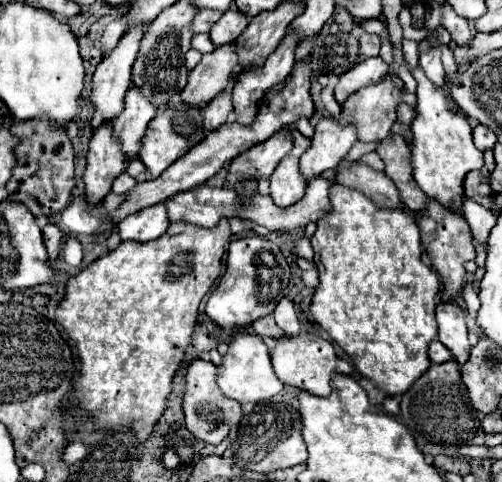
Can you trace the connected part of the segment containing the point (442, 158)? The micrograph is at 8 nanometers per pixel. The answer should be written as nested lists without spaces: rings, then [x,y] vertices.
[[[411,68],[411,74],[417,80],[417,116],[411,122],[413,178],[429,198],[457,212],[461,210],[463,178],[467,172],[479,170],[483,166],[483,152],[473,144],[469,120],[449,108],[449,84],[433,86],[433,82],[429,82],[421,68]]]

